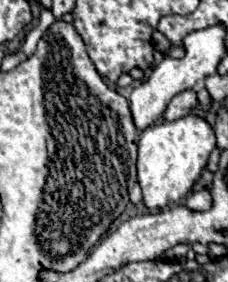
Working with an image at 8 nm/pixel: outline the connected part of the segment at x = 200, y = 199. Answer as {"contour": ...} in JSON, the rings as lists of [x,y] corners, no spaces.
{"contour":[[[194,191],[194,193],[188,197],[186,205],[188,205],[190,209],[194,209],[194,211],[208,211],[208,207],[212,205],[212,197],[210,197],[208,191]]]}

